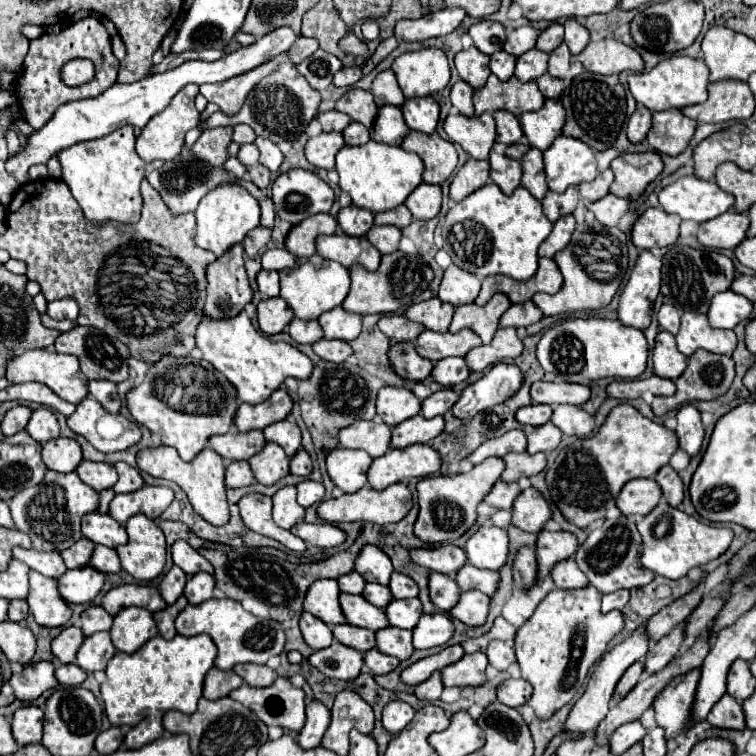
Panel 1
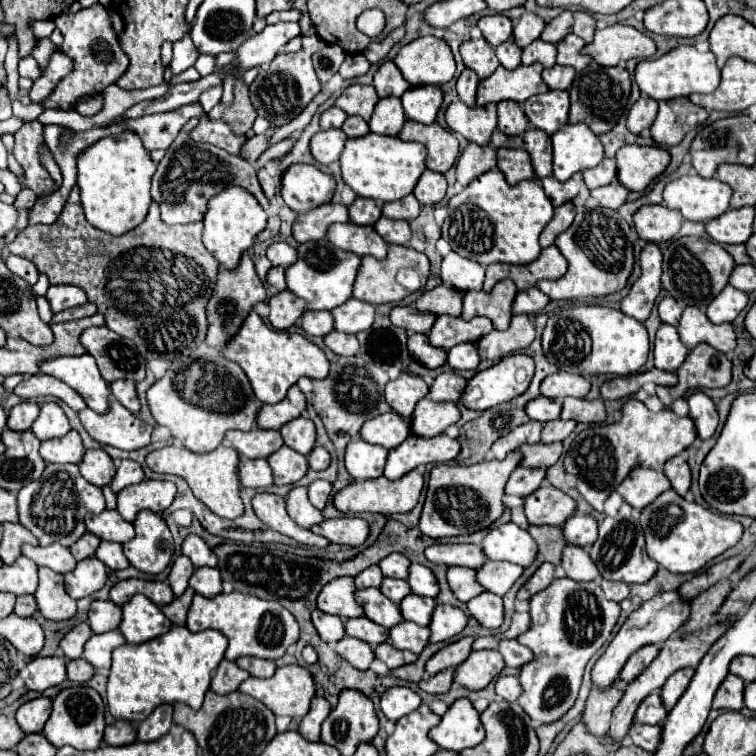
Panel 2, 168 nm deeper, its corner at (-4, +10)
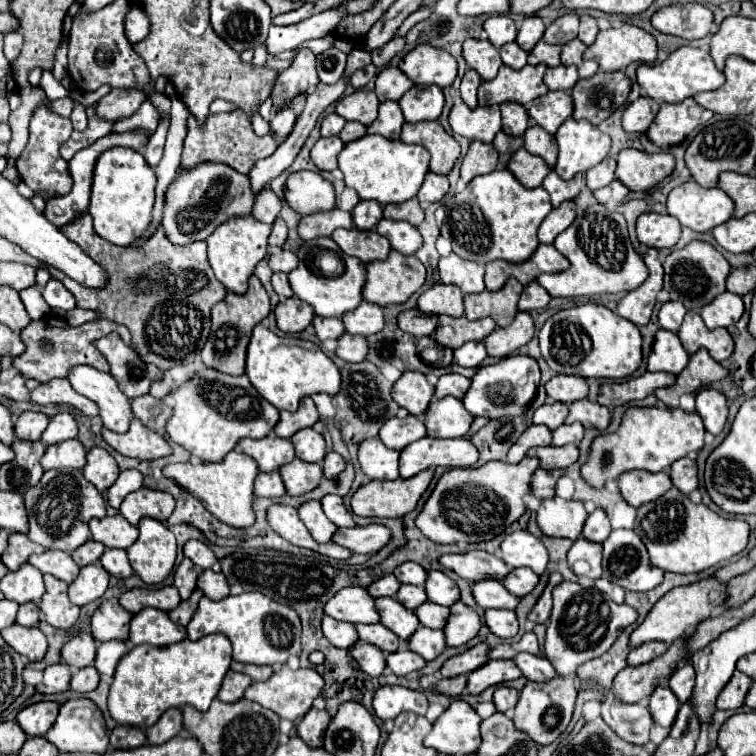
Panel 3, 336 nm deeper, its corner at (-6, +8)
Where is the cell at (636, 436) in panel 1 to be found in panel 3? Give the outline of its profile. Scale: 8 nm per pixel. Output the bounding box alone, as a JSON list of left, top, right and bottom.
[581,408,703,488]

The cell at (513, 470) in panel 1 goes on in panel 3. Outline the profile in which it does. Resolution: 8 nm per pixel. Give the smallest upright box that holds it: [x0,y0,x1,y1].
[527,444,579,468]

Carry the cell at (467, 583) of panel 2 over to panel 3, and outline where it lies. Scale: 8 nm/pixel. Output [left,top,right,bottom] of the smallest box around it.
[471,578,519,610]

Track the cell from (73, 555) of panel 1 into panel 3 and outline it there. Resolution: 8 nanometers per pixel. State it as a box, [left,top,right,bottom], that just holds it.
[71,540,105,566]

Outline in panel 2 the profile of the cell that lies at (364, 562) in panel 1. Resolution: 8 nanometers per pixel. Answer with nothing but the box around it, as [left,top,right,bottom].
[379,554,411,578]

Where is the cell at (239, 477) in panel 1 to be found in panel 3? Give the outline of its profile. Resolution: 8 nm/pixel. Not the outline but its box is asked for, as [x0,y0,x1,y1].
[253,472,285,498]

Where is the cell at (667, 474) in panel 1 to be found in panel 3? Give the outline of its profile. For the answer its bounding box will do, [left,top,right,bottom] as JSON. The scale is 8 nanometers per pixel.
[669,458,697,494]

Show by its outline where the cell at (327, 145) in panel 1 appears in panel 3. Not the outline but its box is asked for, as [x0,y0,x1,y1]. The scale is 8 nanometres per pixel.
[311,136,343,170]

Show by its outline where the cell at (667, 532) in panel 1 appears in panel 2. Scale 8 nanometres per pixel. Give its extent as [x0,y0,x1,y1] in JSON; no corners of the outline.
[639,488,743,574]

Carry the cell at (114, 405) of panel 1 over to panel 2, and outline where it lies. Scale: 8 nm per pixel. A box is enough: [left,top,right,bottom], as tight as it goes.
[109,380,141,414]

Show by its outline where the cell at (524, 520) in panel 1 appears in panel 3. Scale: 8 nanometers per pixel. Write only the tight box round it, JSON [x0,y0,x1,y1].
[537,496,587,538]

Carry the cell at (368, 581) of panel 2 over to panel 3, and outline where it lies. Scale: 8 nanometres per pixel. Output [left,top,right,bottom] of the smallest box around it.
[367,574,401,598]

